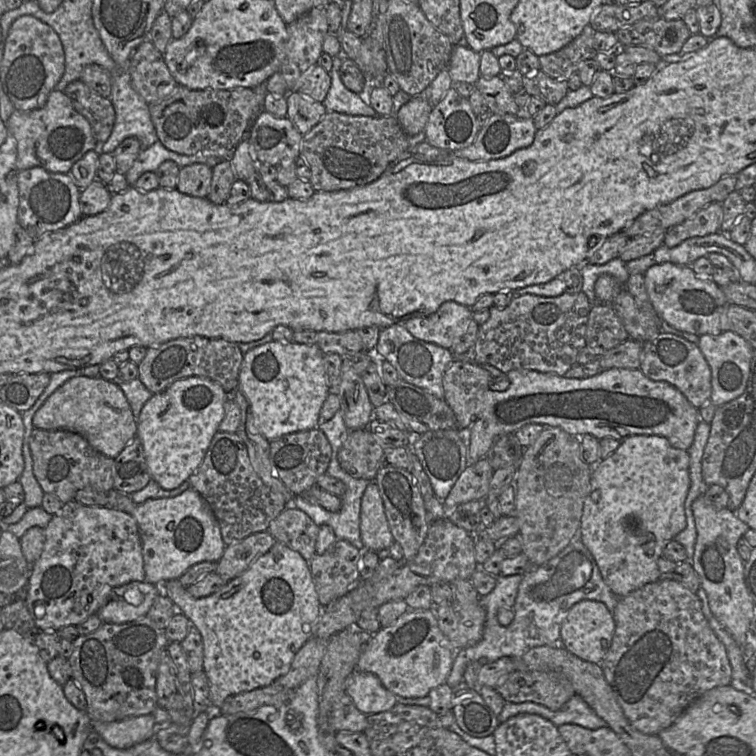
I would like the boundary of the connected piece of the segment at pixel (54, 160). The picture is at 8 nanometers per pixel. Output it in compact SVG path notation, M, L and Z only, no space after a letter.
M51 91L42 108L28 112L16 109L6 125L17 141L16 166L19 171L40 167L51 173L69 174L73 164L86 152L98 150L98 144L93 137L89 122L74 109L70 98L61 91Z

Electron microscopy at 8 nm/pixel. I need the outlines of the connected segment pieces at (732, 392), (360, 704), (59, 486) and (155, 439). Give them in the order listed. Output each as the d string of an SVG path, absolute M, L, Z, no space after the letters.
M724 331L718 335L701 335L697 346L711 370L712 390L709 402L718 407L742 395L750 373L754 350L752 346L740 335L731 331Z
M355 670L346 681L345 691L356 708L365 715L373 715L388 711L397 703L397 696L387 690L379 678L372 673Z
M34 428L30 437L30 450L33 459L34 476L44 493L56 496L63 504L73 501L75 494L82 489L97 491L114 489L115 460L95 450L79 433L67 430L44 430Z
M188 377L175 381L167 389L153 394L144 404L137 418L137 436L139 437L151 478L163 489L173 490L189 477L200 466L206 451L218 431L218 426L224 418L224 404L228 394L222 386L208 378Z

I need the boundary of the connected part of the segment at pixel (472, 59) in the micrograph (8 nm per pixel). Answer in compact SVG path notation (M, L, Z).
M453 45L448 64L448 71L453 82L474 84L480 77L480 52L469 47Z

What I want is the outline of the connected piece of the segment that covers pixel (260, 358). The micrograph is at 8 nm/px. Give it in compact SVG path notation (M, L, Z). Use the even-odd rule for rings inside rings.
M275 340L244 354L238 389L249 402L254 426L269 442L287 434L317 427L320 410L329 394L323 356L317 344L282 343Z

